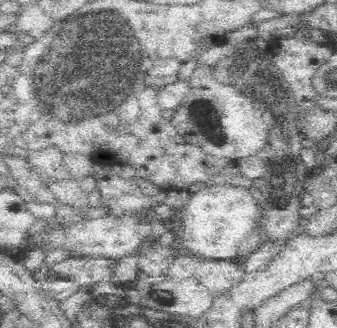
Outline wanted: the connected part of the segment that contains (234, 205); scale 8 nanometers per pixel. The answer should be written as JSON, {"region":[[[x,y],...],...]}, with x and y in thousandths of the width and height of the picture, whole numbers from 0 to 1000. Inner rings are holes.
{"region":[[[632,552],[605,576],[564,591],[540,655],[543,701],[528,713],[525,747],[555,753],[552,768],[591,771],[602,787],[680,790],[697,784],[703,753],[757,692],[763,613],[742,576],[682,567],[668,552]]]}

